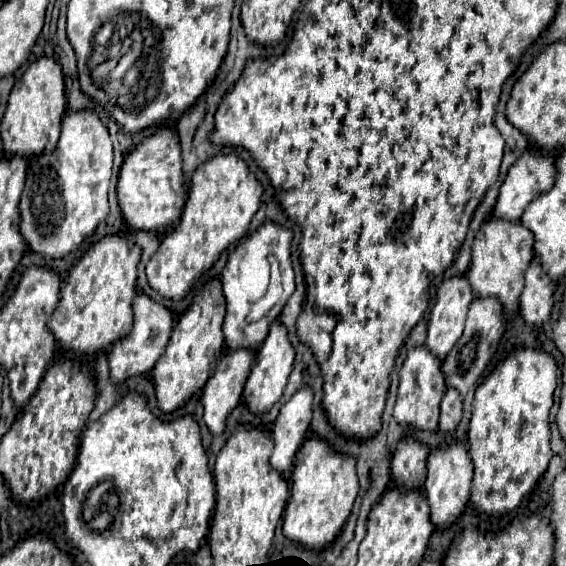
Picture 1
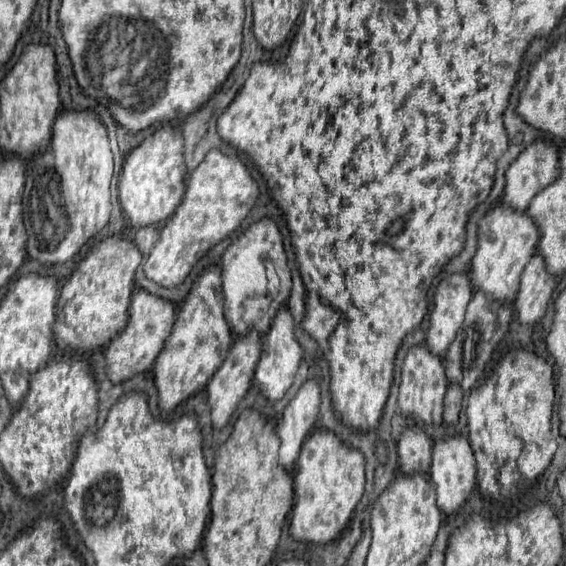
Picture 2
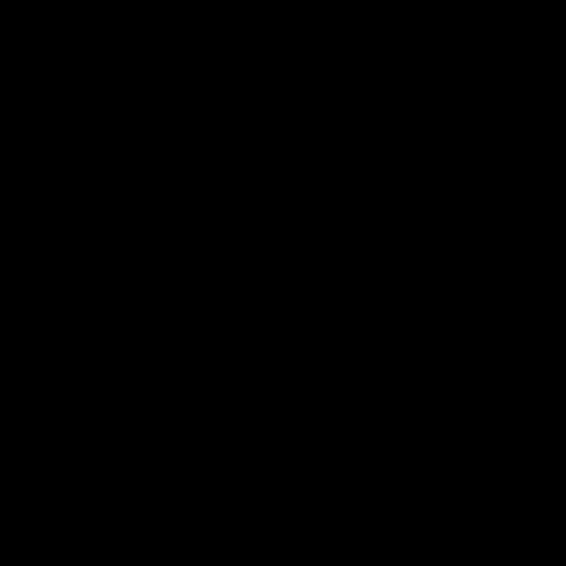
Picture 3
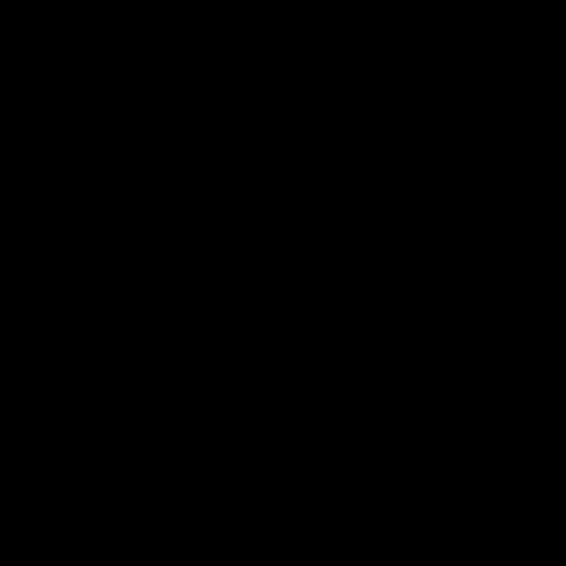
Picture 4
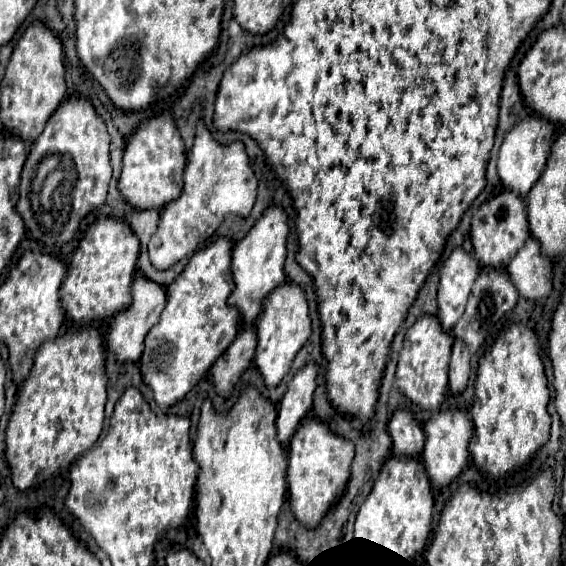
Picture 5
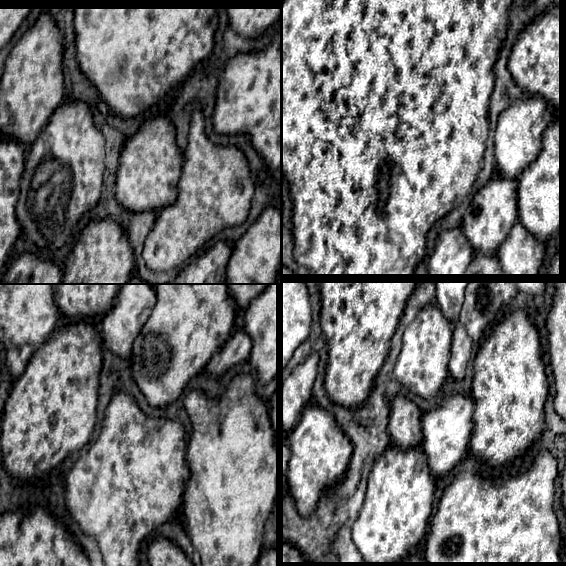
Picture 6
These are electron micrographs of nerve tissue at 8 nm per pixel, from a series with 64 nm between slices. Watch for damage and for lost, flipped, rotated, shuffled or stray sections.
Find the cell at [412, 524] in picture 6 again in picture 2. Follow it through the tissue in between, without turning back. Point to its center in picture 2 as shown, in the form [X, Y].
[406, 519]

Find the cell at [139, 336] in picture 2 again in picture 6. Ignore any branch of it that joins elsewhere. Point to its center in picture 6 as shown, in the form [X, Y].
[120, 329]

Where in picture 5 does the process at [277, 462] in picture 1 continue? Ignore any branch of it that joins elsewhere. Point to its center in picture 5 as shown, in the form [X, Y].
[294, 407]

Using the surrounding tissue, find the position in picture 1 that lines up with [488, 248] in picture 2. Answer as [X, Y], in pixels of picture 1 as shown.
[487, 250]

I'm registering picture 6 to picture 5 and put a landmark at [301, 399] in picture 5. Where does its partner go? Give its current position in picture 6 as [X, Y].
[301, 395]

